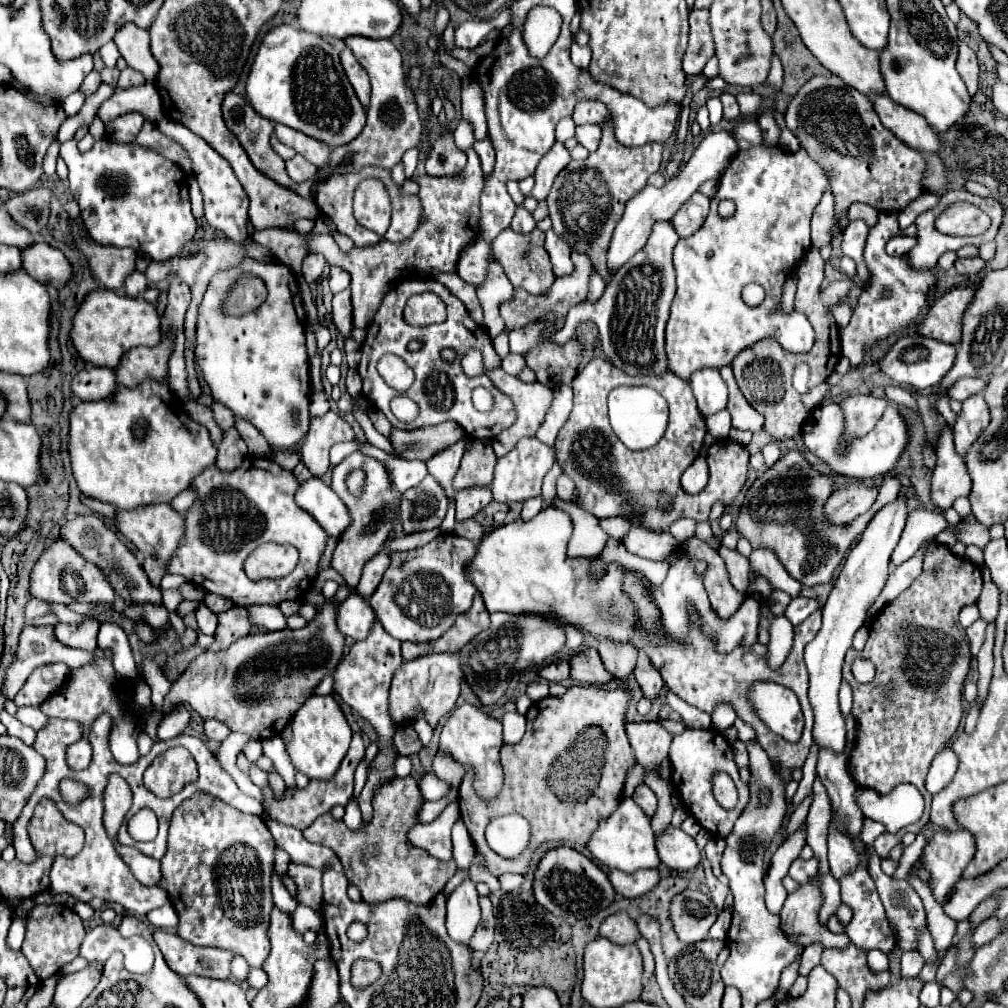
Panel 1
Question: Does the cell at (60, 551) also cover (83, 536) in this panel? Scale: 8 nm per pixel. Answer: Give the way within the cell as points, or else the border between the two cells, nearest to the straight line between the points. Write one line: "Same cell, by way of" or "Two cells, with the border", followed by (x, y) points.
Two cells, with the border (56, 536), (72, 545), (72, 548), (89, 563), (96, 565), (103, 572), (104, 578), (109, 582), (116, 596)

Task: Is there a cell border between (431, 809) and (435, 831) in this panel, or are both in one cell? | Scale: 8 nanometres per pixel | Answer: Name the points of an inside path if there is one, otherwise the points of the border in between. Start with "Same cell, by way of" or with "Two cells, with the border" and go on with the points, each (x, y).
Two cells, with the border (416, 824), (429, 824), (432, 820), (435, 820), (441, 814), (441, 811), (445, 809), (445, 807), (447, 807), (449, 803), (458, 802)

